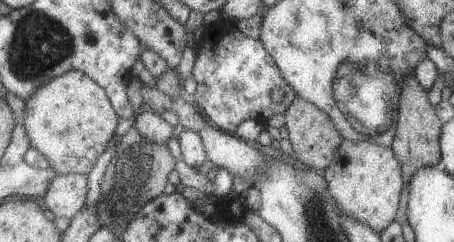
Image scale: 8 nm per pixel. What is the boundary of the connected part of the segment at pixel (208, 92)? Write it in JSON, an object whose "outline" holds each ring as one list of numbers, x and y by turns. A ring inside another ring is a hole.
{"outline":[[221,18,206,26,200,42,194,48,196,61,192,77,198,83,194,94,195,103,216,127,226,132,236,132,244,120,253,118,265,123,276,114,286,116,288,107,300,97,284,78,263,41,246,36,237,22],[274,88,284,92,282,101,272,101]]}

